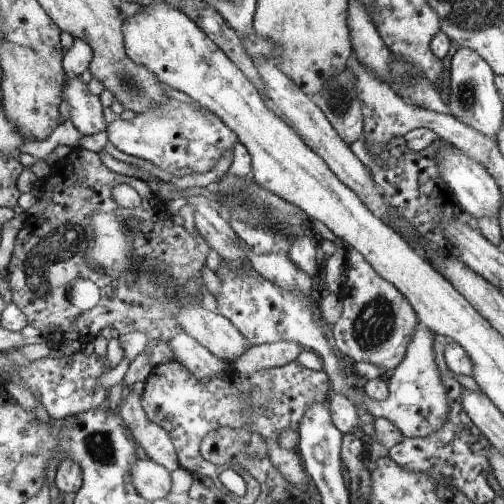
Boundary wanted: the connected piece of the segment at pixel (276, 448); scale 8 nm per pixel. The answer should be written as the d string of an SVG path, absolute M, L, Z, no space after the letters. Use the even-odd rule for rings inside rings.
M296 360L288 362L284 367L258 370L254 374L238 374L232 365L228 372L216 374L210 380L200 380L188 372L180 362L163 361L152 369L145 380L144 393L141 395L142 409L146 417L154 424L166 430L176 450L179 467L193 475L204 475L212 478L216 487L225 492L226 489L218 482L218 472L222 468L214 466L200 455L200 445L204 437L212 430L222 426L250 426L256 434L266 434L272 466L280 474L294 484L306 489L311 481L301 460L297 448L286 450L280 446L280 437L288 428L297 428L300 418L306 410L310 410L316 402L326 400L326 392L330 388L330 380L323 371L309 370ZM266 424L266 432L260 428Z

